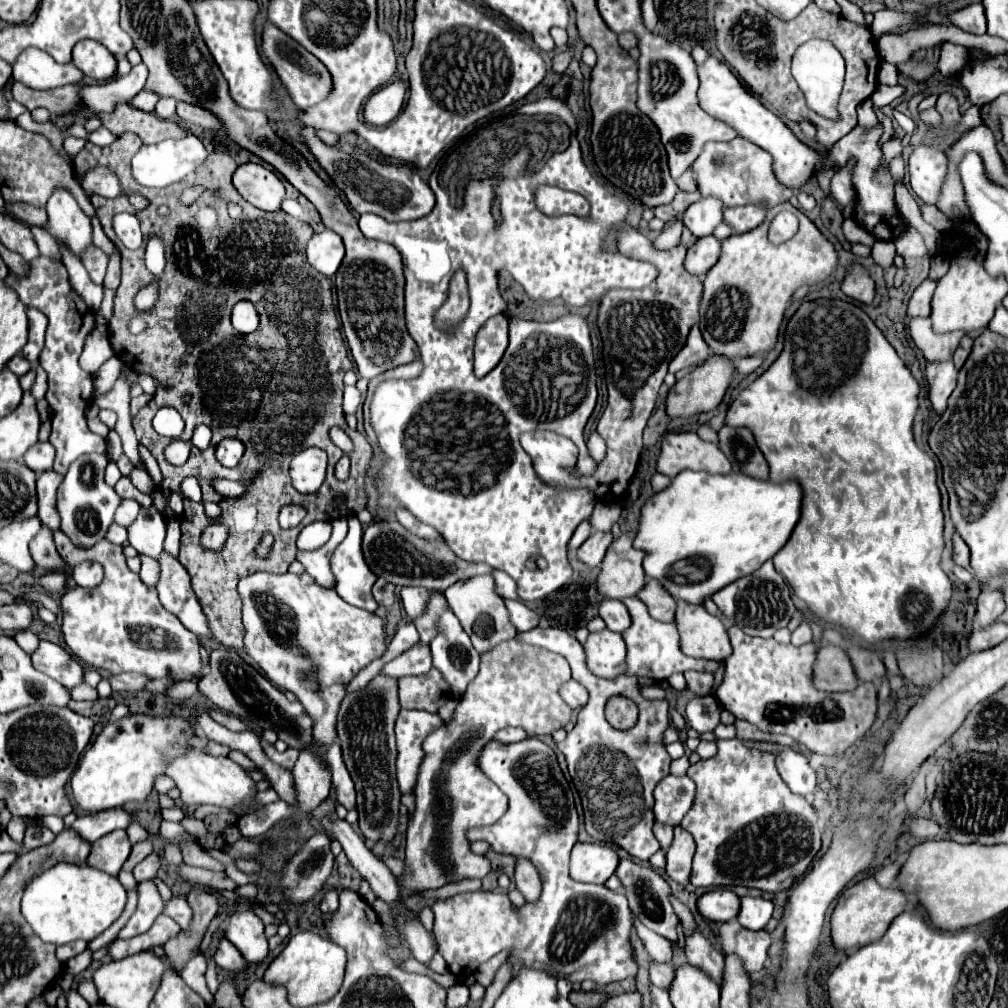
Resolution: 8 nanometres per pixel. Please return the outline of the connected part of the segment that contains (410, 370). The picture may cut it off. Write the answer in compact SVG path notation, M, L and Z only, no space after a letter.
M414 360L410 364L404 364L400 368L394 368L394 370L388 370L384 374L380 374L376 380L372 380L372 384L378 384L382 380L388 380L388 378L416 378L420 372L422 372L422 360Z

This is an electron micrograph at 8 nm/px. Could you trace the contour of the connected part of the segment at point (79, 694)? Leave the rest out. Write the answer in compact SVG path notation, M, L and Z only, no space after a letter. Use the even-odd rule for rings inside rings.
M80 684L80 686L72 688L70 692L72 692L72 698L74 700L98 700L96 688L90 688L88 684Z

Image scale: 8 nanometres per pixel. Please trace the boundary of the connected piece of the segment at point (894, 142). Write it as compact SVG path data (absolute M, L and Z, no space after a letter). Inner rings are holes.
M892 136L890 140L886 140L886 142L882 144L882 152L884 152L884 160L886 160L886 164L888 164L894 156L898 156L898 154L902 152L902 140L900 140L898 136Z

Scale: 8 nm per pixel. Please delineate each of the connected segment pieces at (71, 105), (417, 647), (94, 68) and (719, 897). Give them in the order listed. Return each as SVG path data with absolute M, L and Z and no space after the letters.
M14 82L12 86L12 96L16 102L24 104L28 110L34 108L46 108L50 110L50 114L56 116L64 116L66 112L80 112L82 110L82 102L80 102L80 90L82 90L82 82L78 84L68 84L64 88L52 88L52 90L32 90L20 82Z
M418 642L412 648L408 648L404 654L400 654L398 658L394 658L392 662L388 662L382 672L388 674L388 676L392 676L392 678L402 678L402 676L424 674L430 668L432 668L430 646Z
M82 40L74 46L72 62L94 80L110 80L116 74L116 58L98 42Z
M726 888L710 890L698 898L698 912L702 914L702 918L712 922L734 920L738 910L740 910L740 898Z

